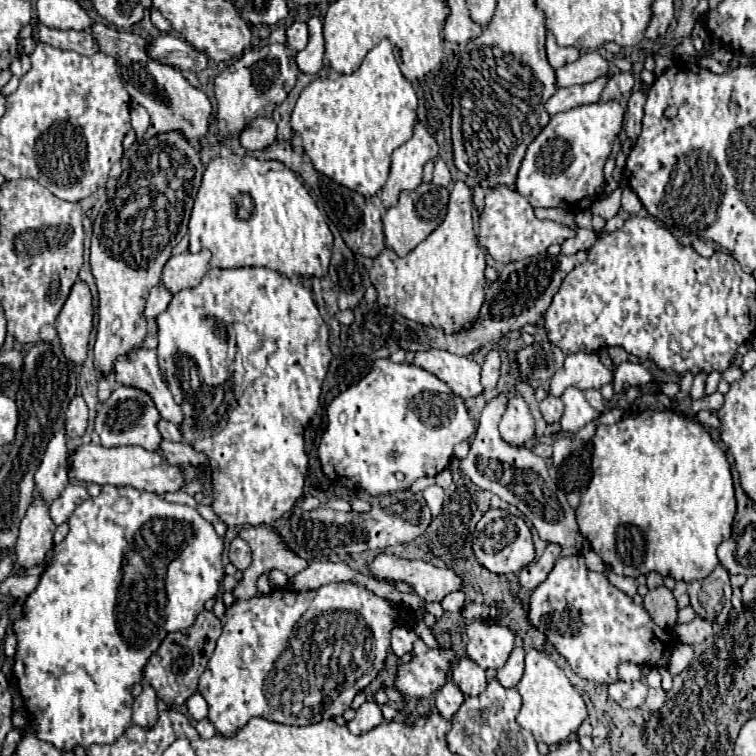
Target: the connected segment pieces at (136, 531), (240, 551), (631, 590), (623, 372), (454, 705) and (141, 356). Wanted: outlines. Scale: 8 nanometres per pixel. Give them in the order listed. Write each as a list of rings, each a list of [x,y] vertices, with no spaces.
[[[103,485],[101,493],[97,497],[89,497],[69,517],[71,531],[69,535],[51,551],[49,567],[41,575],[39,587],[27,597],[23,603],[21,613],[13,621],[13,633],[17,635],[17,653],[13,663],[13,675],[17,679],[21,697],[25,701],[25,709],[29,713],[29,721],[35,727],[35,737],[41,741],[51,743],[59,751],[73,751],[79,747],[91,747],[91,745],[109,745],[115,743],[125,729],[129,729],[131,723],[131,707],[133,707],[133,685],[141,681],[143,667],[147,665],[149,657],[159,649],[161,641],[167,637],[167,633],[187,629],[195,623],[197,615],[203,611],[203,603],[207,599],[213,599],[219,593],[221,579],[225,577],[223,569],[223,539],[215,533],[213,525],[207,523],[193,507],[181,505],[181,503],[169,503],[163,501],[159,495],[149,491],[139,491],[131,487],[115,487],[115,485]]]
[[[235,537],[235,539],[231,541],[227,555],[229,555],[229,561],[231,561],[239,571],[245,571],[245,569],[251,565],[251,549],[249,549],[249,545],[247,545],[243,539],[239,539],[239,537]]]
[[[603,571],[603,575],[607,577],[609,583],[613,583],[617,589],[627,593],[629,597],[633,597],[637,593],[637,581],[635,579],[631,579],[631,577],[619,577],[613,571]]]
[[[601,351],[599,357],[613,373],[613,391],[615,393],[623,393],[623,391],[627,391],[633,385],[647,385],[647,383],[651,383],[651,373],[641,363],[629,363],[627,361],[627,363],[621,363],[621,365],[613,367],[613,363],[607,357],[605,351]]]
[[[449,679],[447,685],[443,685],[443,687],[437,691],[435,701],[437,701],[437,711],[439,711],[447,721],[451,721],[453,715],[459,711],[461,703],[463,703],[463,693],[461,693],[461,689]]]
[[[139,347],[127,355],[117,357],[115,359],[115,379],[121,385],[145,391],[153,399],[163,419],[175,425],[181,425],[183,413],[179,405],[175,405],[171,391],[167,389],[163,375],[159,373],[155,349]]]

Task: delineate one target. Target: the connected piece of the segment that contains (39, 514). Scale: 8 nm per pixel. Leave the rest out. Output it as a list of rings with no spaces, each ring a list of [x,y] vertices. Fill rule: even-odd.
[[[35,497],[21,521],[15,543],[19,571],[27,571],[47,557],[47,553],[53,549],[53,533],[55,525],[49,517],[49,505]]]

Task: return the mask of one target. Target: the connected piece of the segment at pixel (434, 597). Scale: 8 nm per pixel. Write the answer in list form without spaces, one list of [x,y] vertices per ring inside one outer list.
[[[381,553],[371,561],[371,571],[381,577],[381,579],[391,579],[391,581],[405,581],[409,583],[425,601],[441,601],[445,595],[449,595],[451,591],[461,591],[463,589],[463,579],[447,567],[437,567],[433,563],[427,561],[409,561],[409,559],[401,559],[389,553]]]

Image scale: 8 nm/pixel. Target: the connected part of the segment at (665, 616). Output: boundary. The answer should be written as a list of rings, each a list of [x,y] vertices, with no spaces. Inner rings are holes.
[[[657,587],[657,589],[649,591],[643,597],[643,607],[651,615],[655,625],[659,625],[661,629],[669,631],[669,629],[675,627],[677,605],[675,605],[673,593],[667,587]]]

